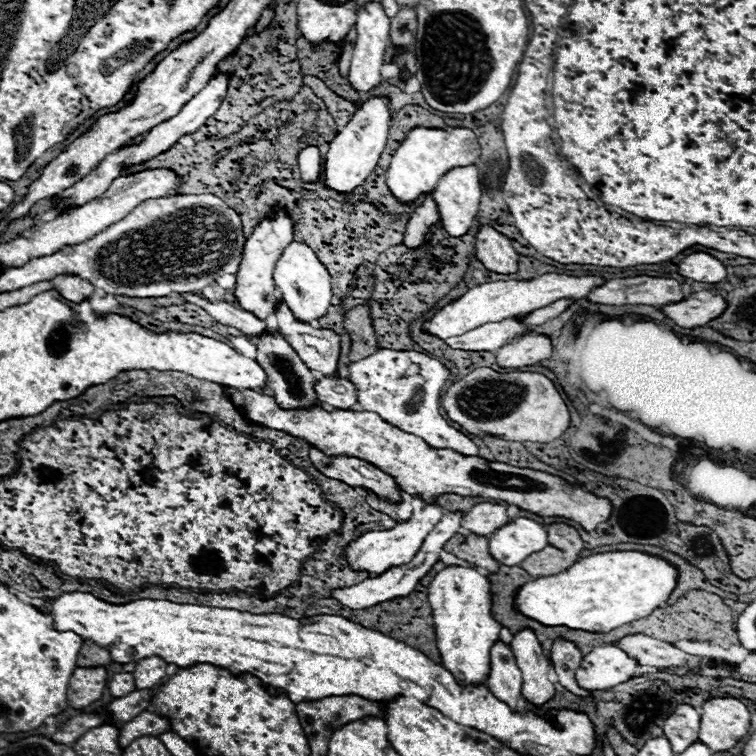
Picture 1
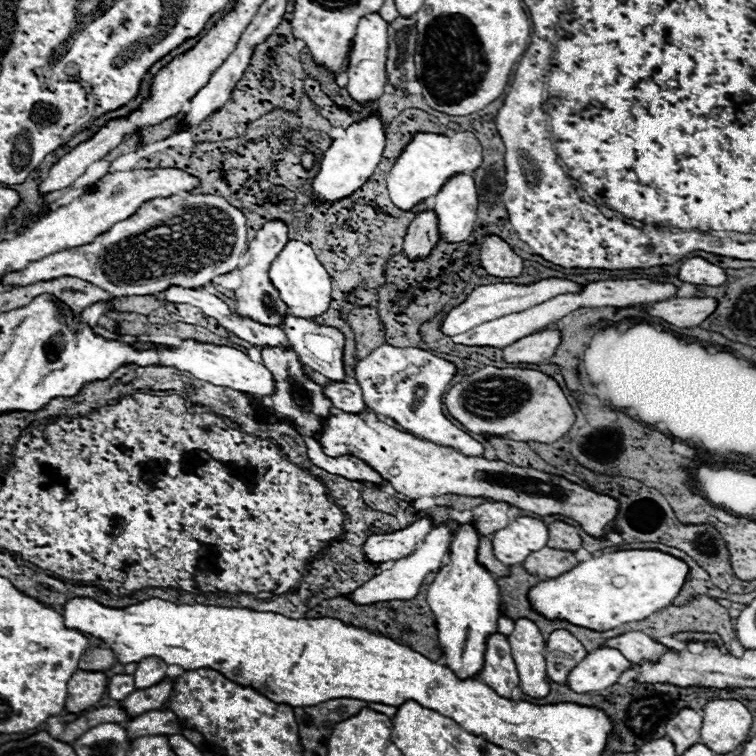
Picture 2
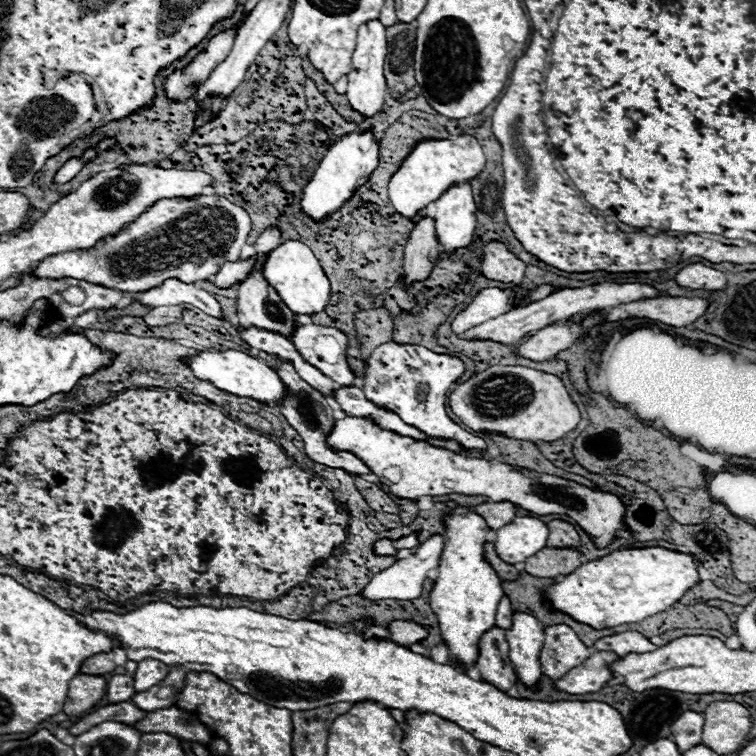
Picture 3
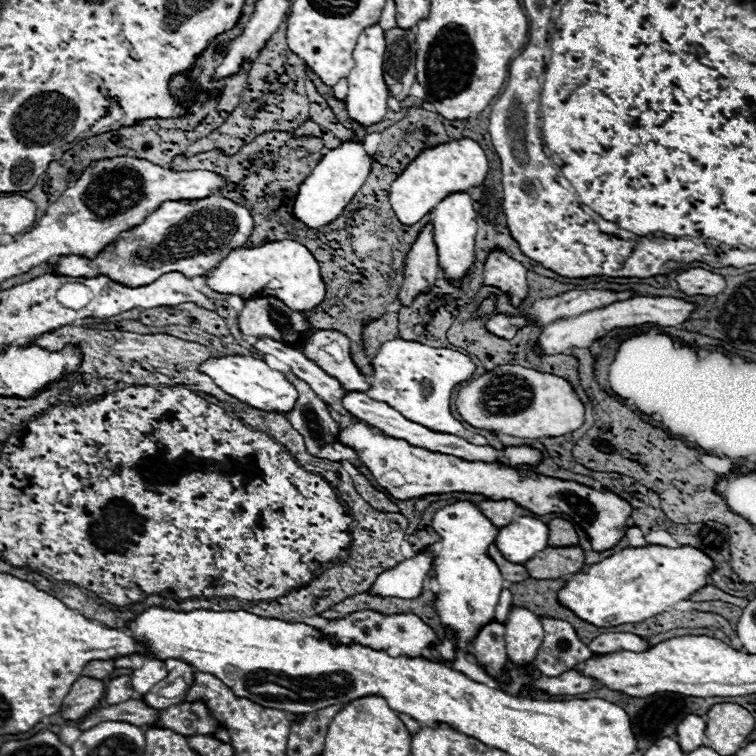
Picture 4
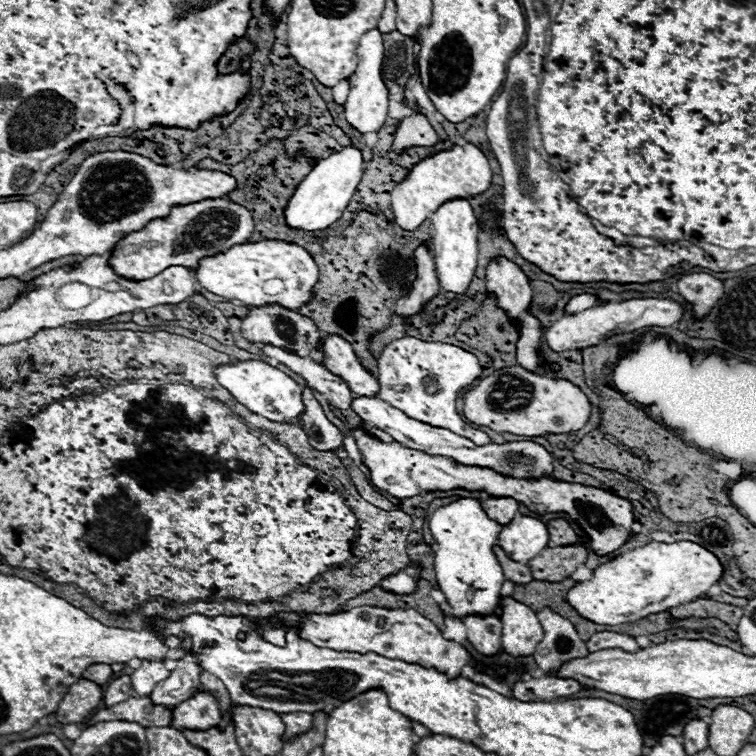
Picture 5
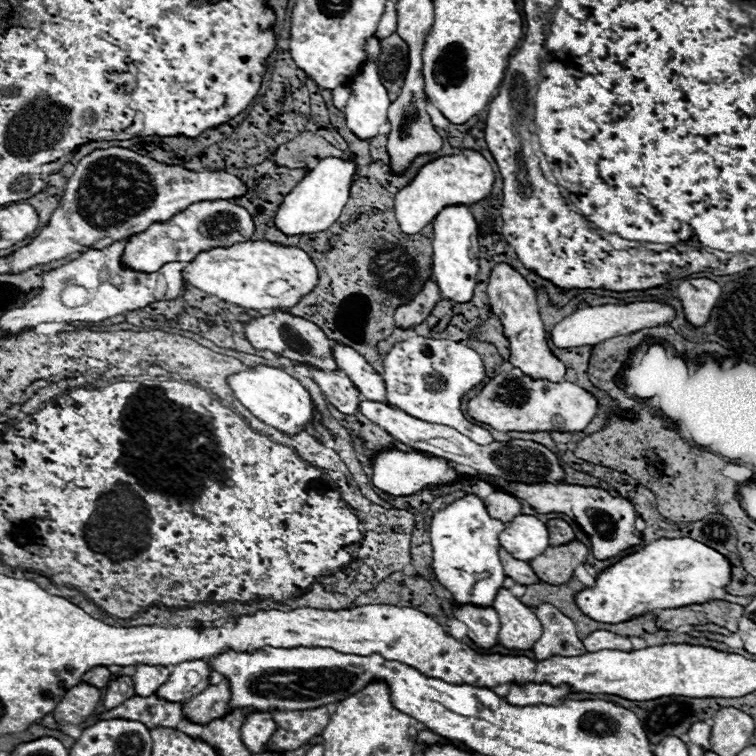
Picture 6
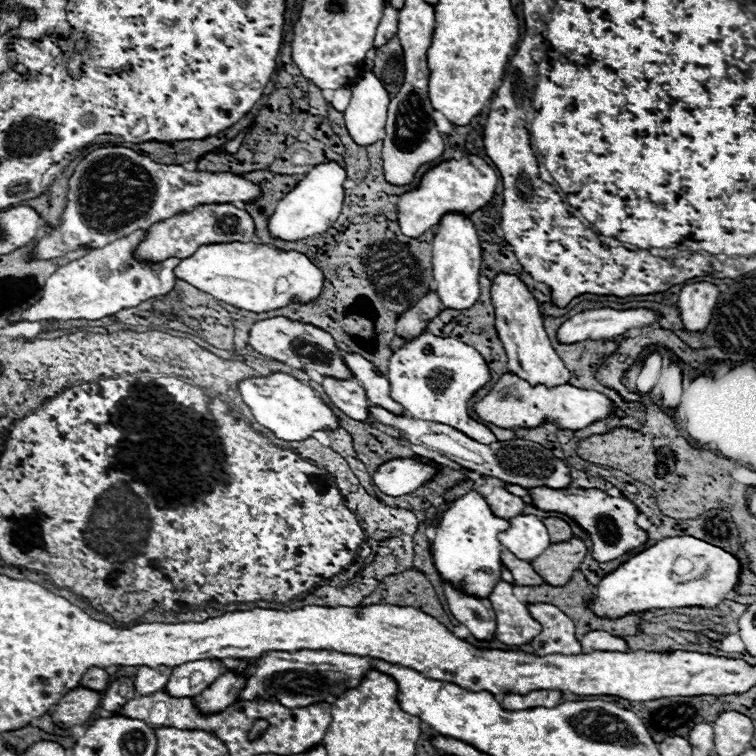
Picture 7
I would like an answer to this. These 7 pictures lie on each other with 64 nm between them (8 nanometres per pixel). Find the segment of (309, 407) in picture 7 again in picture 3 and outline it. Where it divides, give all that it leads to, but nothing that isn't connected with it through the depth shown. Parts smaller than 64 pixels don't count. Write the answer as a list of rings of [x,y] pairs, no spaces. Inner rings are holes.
[[[202,350],[192,358],[184,358],[184,362],[190,366],[190,370],[196,374],[196,378],[204,378],[212,382],[216,388],[226,390],[236,396],[248,396],[256,402],[278,402],[286,396],[286,388],[278,374],[264,362],[254,360],[250,354],[238,352],[238,350]]]

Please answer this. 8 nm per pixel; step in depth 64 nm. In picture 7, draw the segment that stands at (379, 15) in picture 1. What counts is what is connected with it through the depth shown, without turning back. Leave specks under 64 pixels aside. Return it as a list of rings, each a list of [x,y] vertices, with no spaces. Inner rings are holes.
[[[372,70],[362,72],[360,78],[356,78],[356,82],[350,86],[350,90],[350,106],[344,110],[346,128],[356,144],[374,144],[382,138],[380,134],[386,126],[390,96]]]

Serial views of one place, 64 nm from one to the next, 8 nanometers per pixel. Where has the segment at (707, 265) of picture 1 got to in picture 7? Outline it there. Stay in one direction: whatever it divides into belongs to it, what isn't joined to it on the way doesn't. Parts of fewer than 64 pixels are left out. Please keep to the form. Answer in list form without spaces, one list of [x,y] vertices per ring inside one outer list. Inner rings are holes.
[[[712,282],[684,284],[678,296],[678,310],[688,332],[704,330],[712,318],[720,290]]]

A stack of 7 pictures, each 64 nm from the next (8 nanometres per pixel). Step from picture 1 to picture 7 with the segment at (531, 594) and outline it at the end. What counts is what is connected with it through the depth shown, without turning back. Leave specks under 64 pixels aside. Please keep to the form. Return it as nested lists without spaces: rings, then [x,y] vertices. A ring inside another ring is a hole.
[[[674,536],[632,556],[606,574],[594,594],[590,610],[602,618],[620,618],[654,608],[716,606],[738,584],[740,562],[718,546],[692,536]]]

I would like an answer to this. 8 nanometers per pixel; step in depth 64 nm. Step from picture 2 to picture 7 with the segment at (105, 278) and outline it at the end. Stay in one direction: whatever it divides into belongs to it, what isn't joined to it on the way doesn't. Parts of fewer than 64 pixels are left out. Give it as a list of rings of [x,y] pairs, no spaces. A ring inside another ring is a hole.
[[[196,206],[192,212],[182,212],[164,222],[152,224],[146,230],[144,240],[134,248],[138,262],[162,262],[166,258],[188,258],[200,246],[224,244],[224,242],[250,242],[254,236],[254,222],[250,214],[236,206]]]

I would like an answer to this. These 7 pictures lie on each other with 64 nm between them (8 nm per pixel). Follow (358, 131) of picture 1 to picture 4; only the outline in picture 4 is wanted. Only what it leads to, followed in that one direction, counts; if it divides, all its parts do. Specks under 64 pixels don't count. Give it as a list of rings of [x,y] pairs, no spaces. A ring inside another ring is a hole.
[[[358,140],[342,142],[338,148],[332,148],[312,170],[312,174],[302,182],[296,202],[294,202],[294,216],[302,220],[310,228],[320,228],[336,220],[344,206],[352,200],[352,196],[360,190],[366,182],[374,158],[364,150],[364,144]]]

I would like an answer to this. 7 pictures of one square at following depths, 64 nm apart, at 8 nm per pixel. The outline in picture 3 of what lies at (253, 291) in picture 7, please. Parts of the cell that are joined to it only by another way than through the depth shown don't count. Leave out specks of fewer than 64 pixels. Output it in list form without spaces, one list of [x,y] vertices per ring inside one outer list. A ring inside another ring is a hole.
[[[284,240],[272,254],[268,256],[264,264],[264,278],[276,292],[280,294],[282,302],[294,312],[294,314],[316,314],[326,308],[330,300],[330,280],[324,274],[318,258],[314,252],[298,242],[298,240]],[[254,256],[248,258],[246,262],[226,262],[222,266],[222,270],[214,276],[212,282],[220,288],[228,288],[236,282],[244,282],[246,276],[248,276],[248,270],[252,268],[252,264],[254,264]]]

